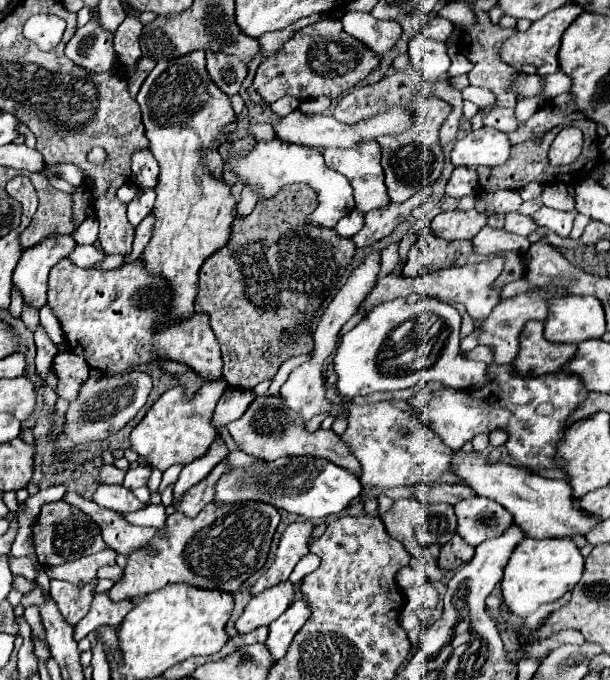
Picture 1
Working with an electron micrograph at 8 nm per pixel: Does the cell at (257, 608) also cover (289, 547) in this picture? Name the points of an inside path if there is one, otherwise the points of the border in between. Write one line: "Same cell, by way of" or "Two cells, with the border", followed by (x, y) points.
Two cells, with the border (253, 596), (259, 595), (262, 591), (265, 591), (270, 587), (274, 587), (274, 585), (278, 585), (278, 583), (282, 583), (282, 581), (289, 580)

